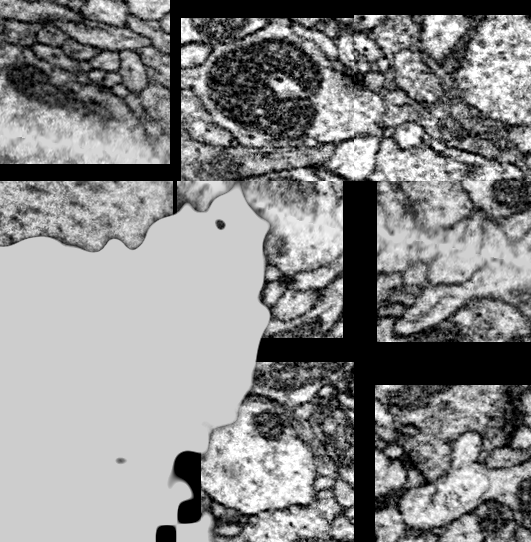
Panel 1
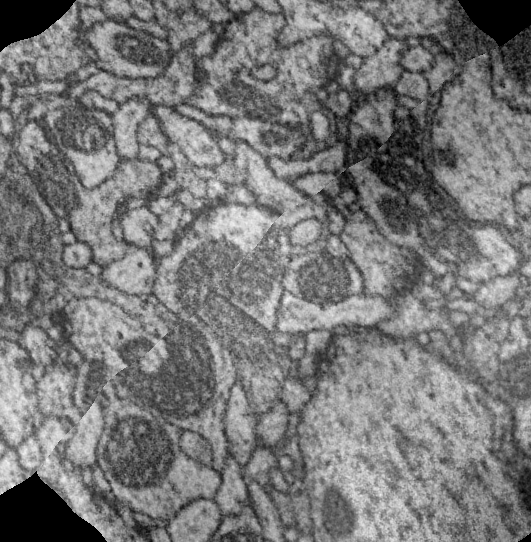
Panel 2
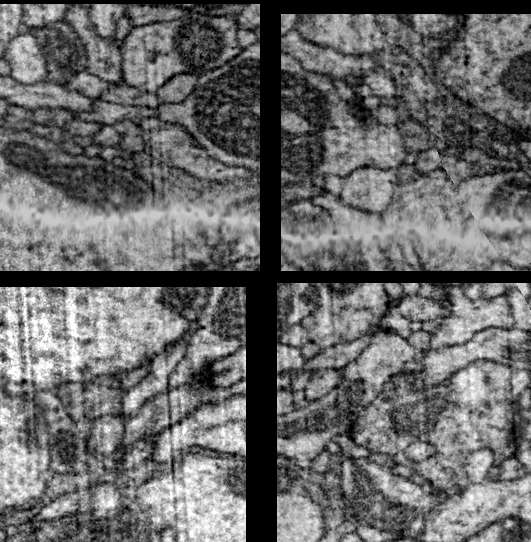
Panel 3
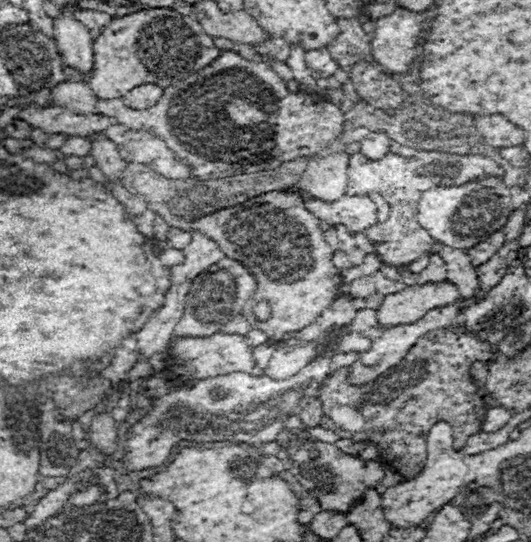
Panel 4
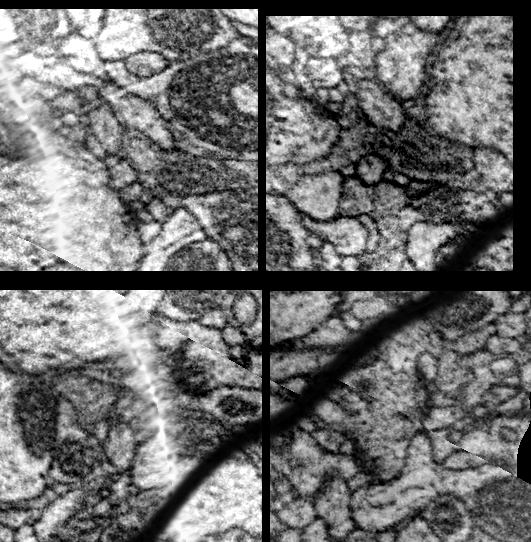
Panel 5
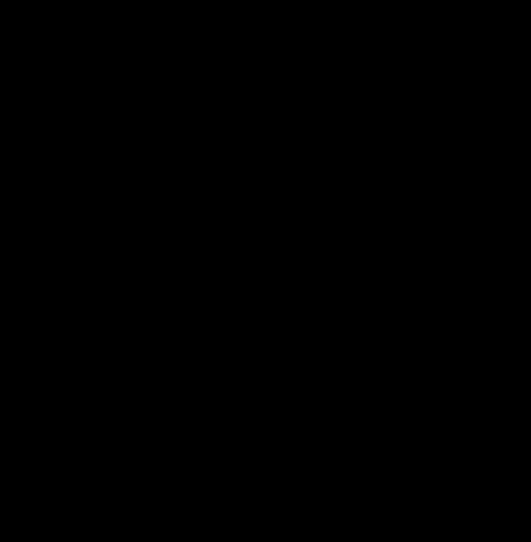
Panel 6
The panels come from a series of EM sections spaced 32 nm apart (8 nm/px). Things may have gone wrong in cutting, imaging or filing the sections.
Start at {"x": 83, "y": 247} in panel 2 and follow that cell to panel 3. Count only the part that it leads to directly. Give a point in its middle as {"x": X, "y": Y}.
{"x": 428, "y": 161}

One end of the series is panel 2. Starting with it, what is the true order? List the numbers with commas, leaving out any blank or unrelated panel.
2, 5, 4, 1, 3

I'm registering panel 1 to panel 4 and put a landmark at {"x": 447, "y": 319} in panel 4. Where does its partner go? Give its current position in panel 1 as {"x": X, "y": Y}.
{"x": 496, "y": 285}

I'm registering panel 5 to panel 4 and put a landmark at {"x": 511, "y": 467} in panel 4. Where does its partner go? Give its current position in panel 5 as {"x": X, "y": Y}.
{"x": 489, "y": 489}

